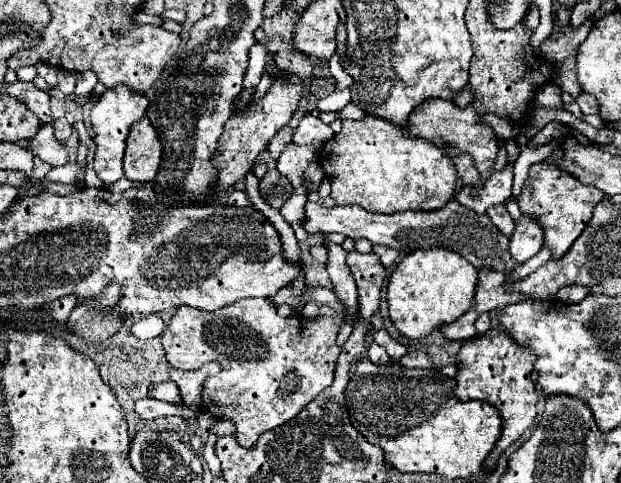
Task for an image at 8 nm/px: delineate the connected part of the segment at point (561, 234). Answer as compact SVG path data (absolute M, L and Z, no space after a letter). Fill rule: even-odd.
M554 150L546 160L531 166L522 186L522 194L518 196L518 206L522 214L538 218L540 226L544 228L544 246L554 252L554 258L560 258L586 228L588 220L592 218L592 208L604 198L604 192L588 184L578 184L578 180L572 180L572 176L566 172L560 172L560 168L556 168L556 156L560 156L560 152Z

